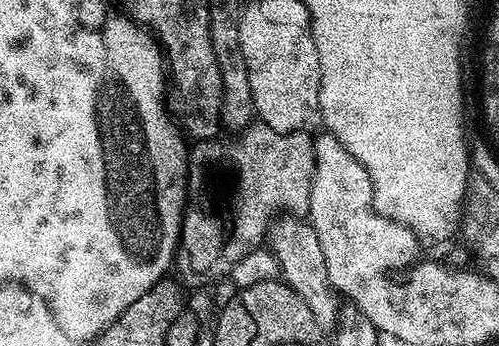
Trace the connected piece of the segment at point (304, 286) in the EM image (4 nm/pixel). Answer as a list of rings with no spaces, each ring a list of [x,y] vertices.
[[[285,220],[282,226],[272,229],[273,244],[271,251],[281,266],[284,281],[311,308],[315,320],[323,328],[330,328],[337,322],[338,295],[329,283],[327,276],[327,260],[323,260],[323,248],[319,244],[319,236],[312,225],[301,220]]]

